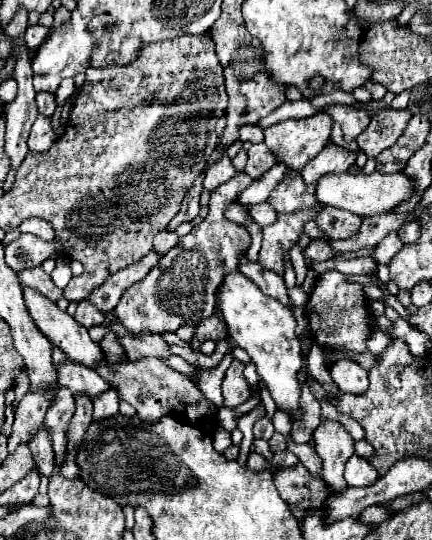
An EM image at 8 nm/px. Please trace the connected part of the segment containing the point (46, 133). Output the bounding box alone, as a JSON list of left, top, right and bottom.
[28,114,56,152]

